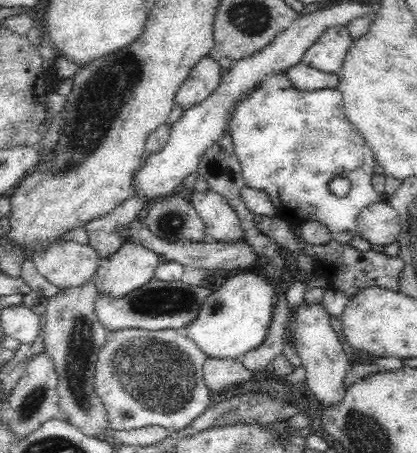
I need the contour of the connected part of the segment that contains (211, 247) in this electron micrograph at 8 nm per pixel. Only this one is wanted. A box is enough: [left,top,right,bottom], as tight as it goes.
[122,219,263,271]

